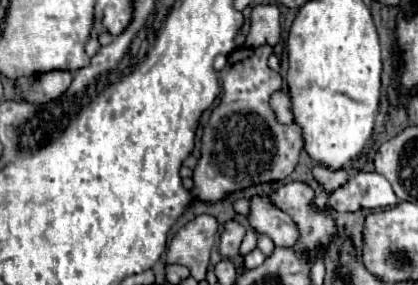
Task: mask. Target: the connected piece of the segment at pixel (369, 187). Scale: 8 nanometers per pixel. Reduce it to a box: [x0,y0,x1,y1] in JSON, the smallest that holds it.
[329,172,399,212]

